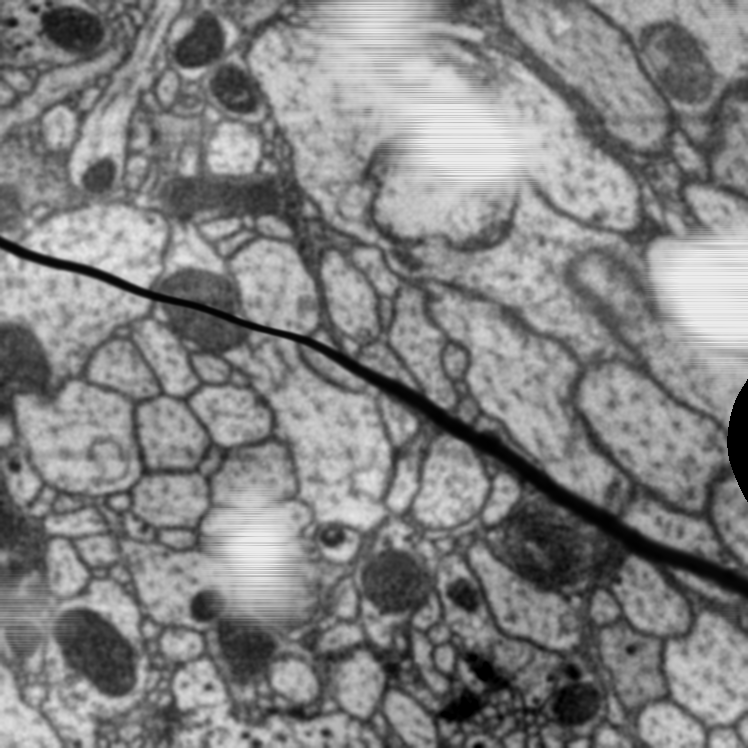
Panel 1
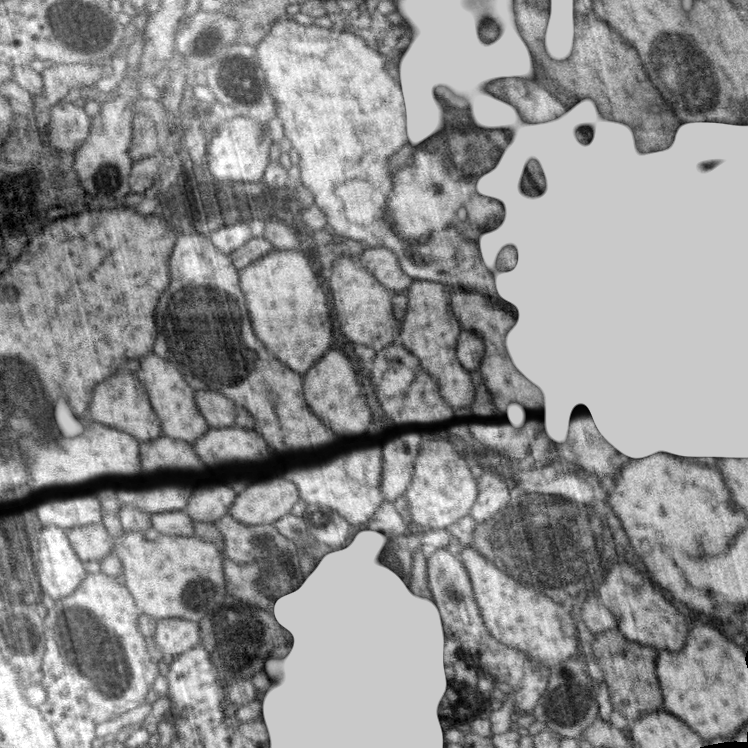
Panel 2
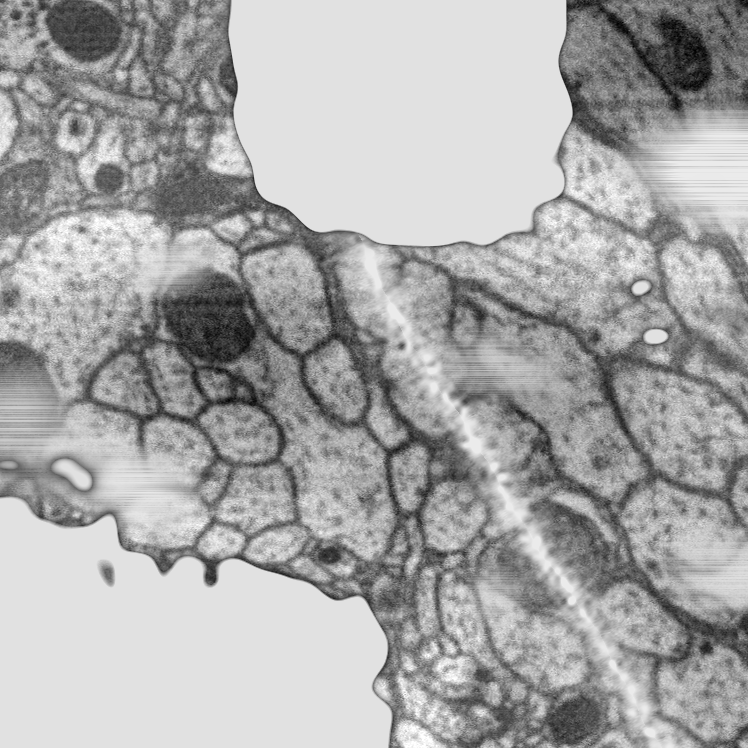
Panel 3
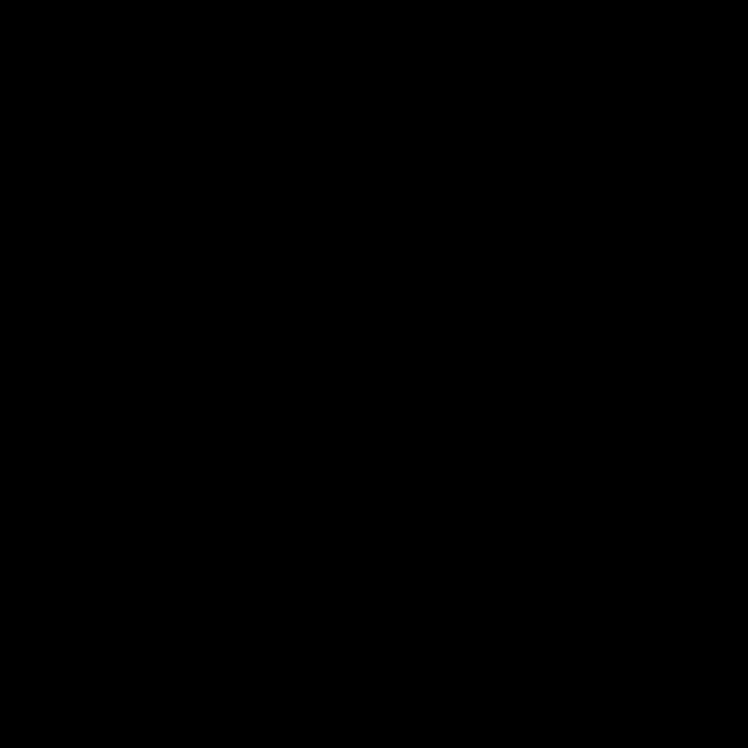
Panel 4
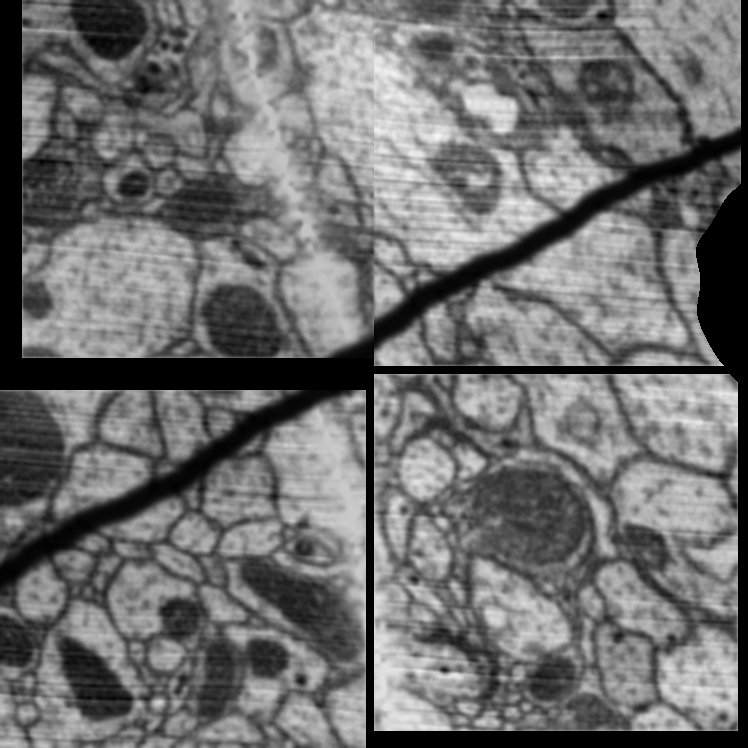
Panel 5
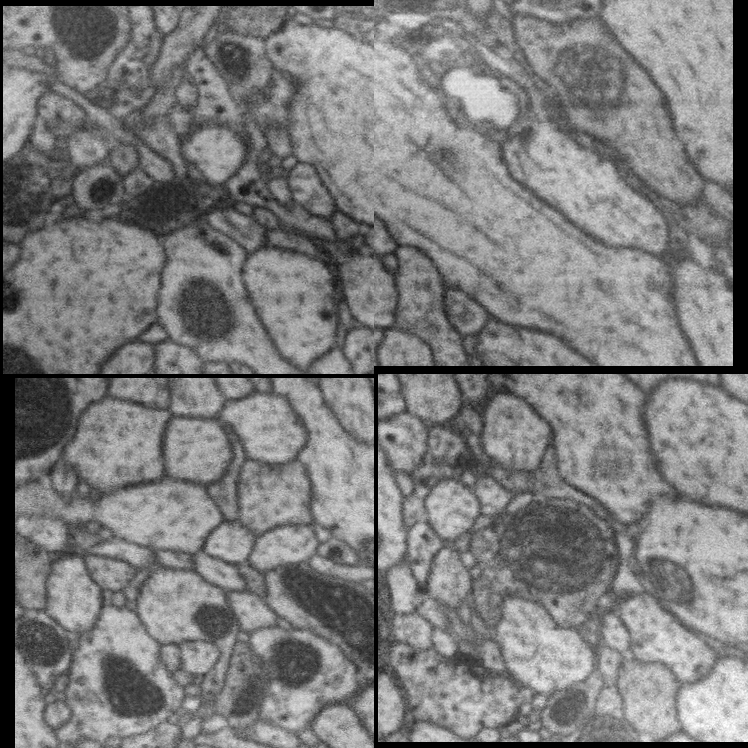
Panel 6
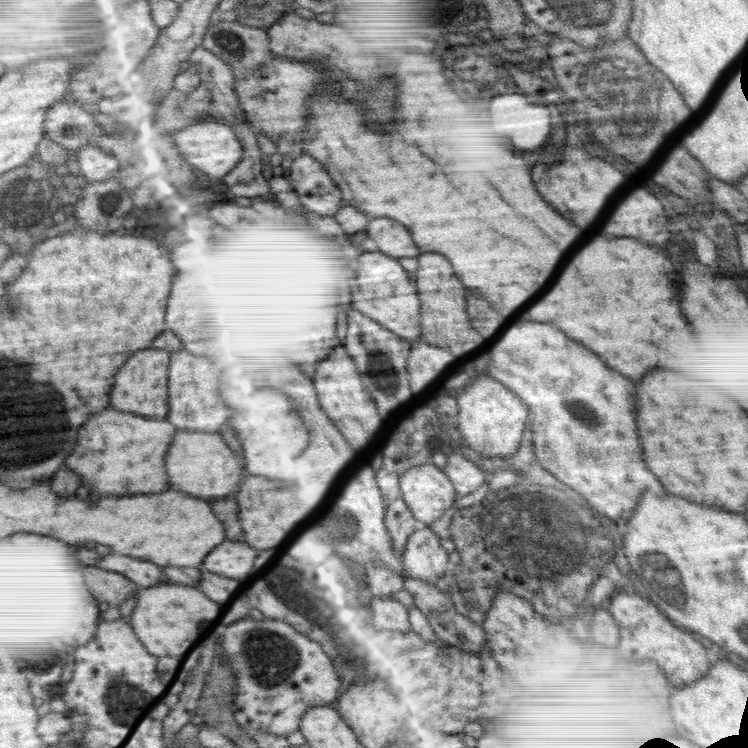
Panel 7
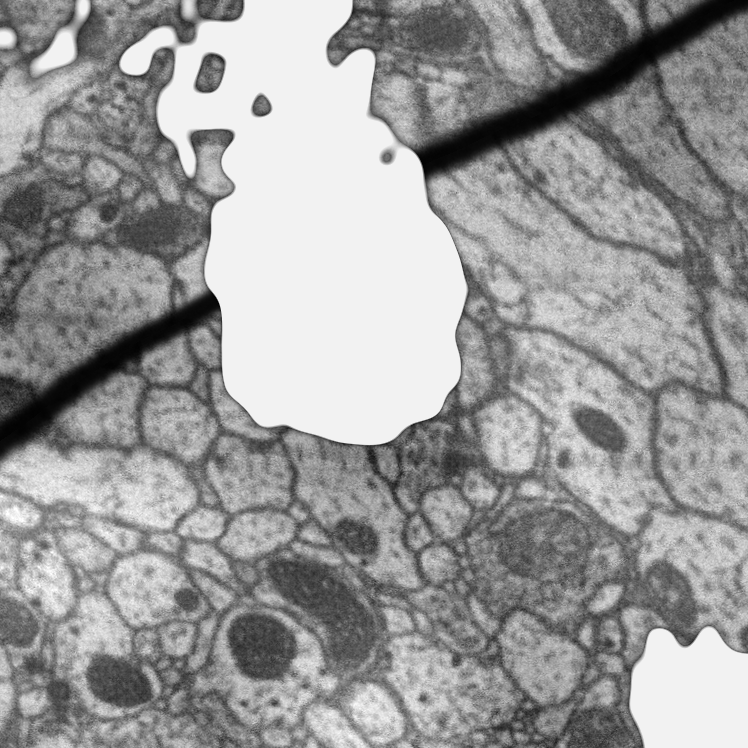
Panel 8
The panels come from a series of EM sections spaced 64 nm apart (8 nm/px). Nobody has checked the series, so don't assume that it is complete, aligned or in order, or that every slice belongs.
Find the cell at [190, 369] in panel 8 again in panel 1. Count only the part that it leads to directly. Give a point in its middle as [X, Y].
[174, 365]

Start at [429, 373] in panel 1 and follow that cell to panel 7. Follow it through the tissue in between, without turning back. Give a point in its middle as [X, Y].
[443, 296]

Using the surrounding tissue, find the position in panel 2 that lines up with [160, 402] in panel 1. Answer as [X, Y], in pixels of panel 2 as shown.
[162, 444]

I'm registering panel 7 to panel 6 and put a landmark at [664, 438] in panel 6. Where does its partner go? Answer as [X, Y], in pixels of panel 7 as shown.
[646, 426]

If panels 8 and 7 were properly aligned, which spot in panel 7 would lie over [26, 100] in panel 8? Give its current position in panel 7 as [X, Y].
[25, 98]

